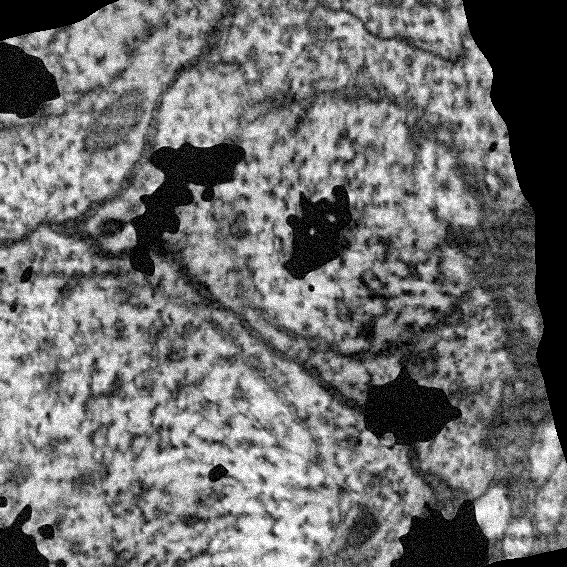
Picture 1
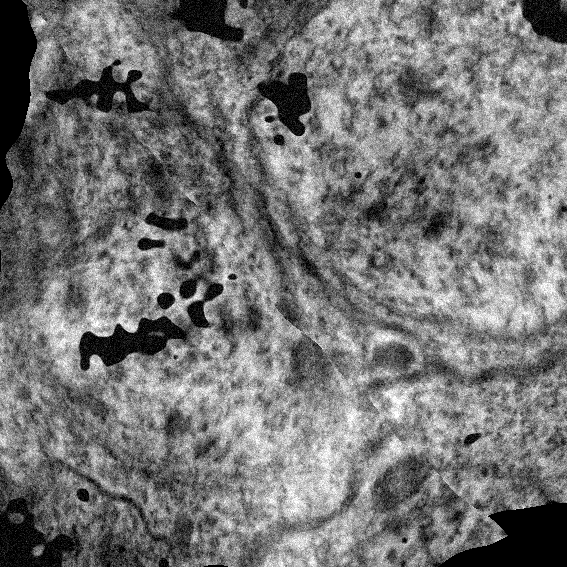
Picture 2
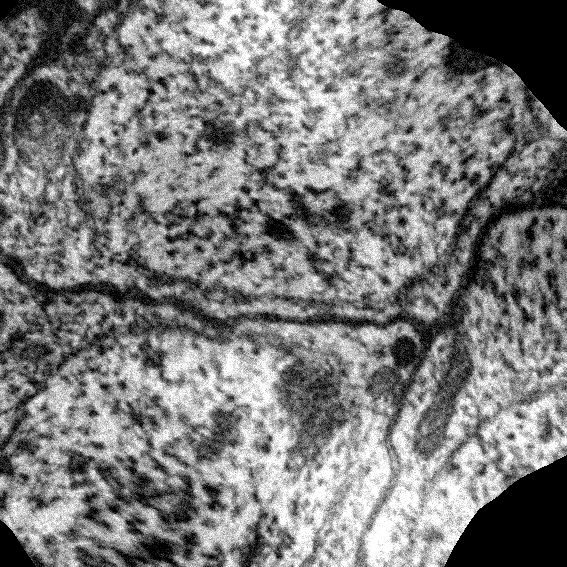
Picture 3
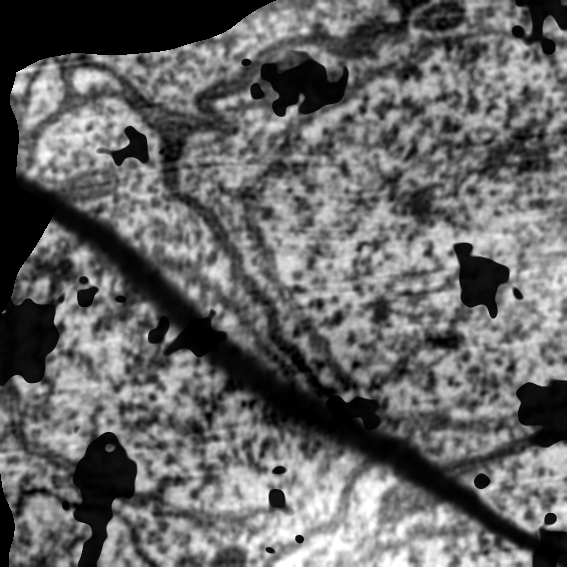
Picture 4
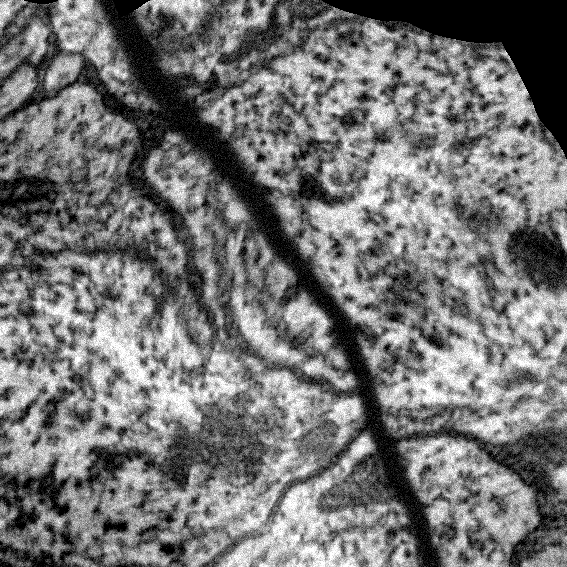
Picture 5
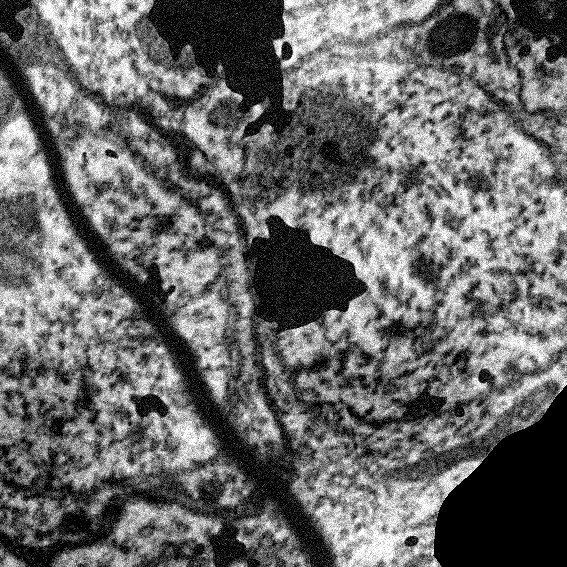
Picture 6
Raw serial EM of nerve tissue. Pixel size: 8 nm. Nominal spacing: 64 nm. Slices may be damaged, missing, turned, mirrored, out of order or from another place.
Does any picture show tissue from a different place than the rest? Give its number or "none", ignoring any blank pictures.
none

